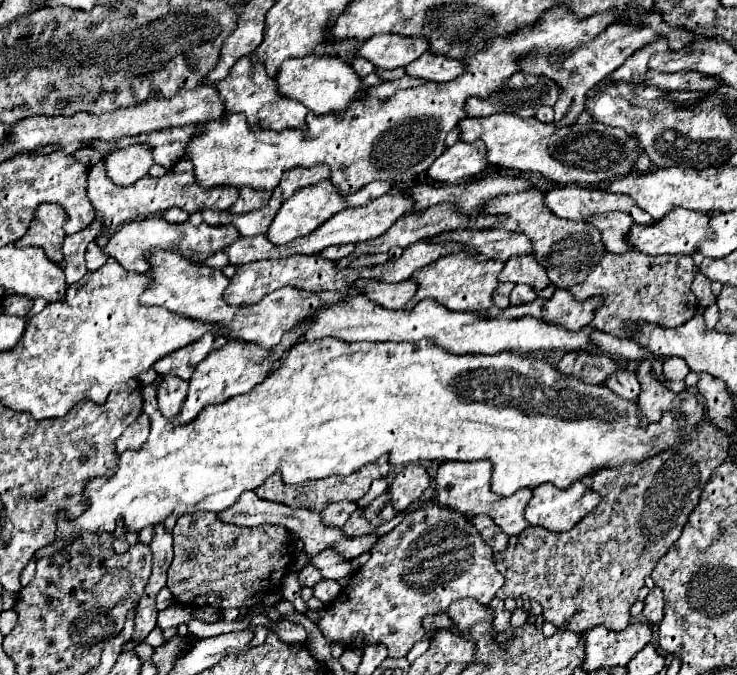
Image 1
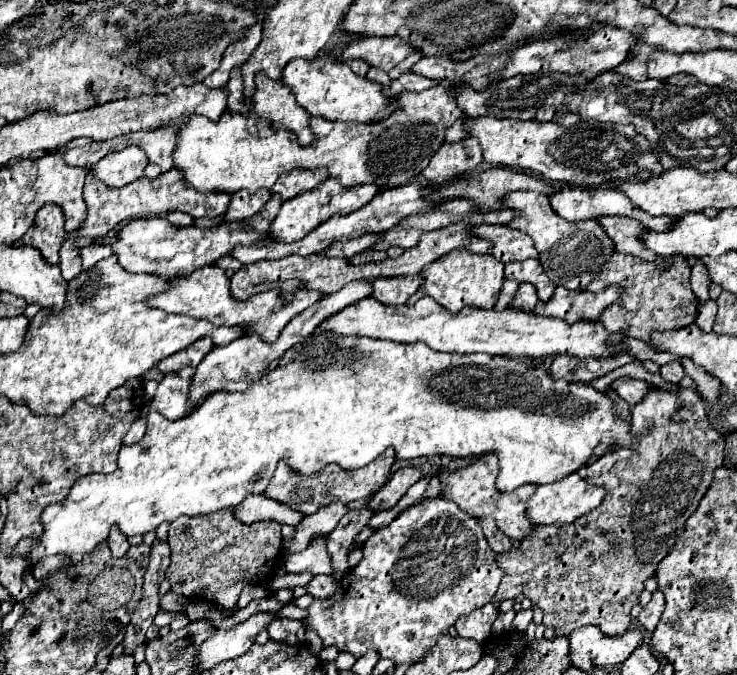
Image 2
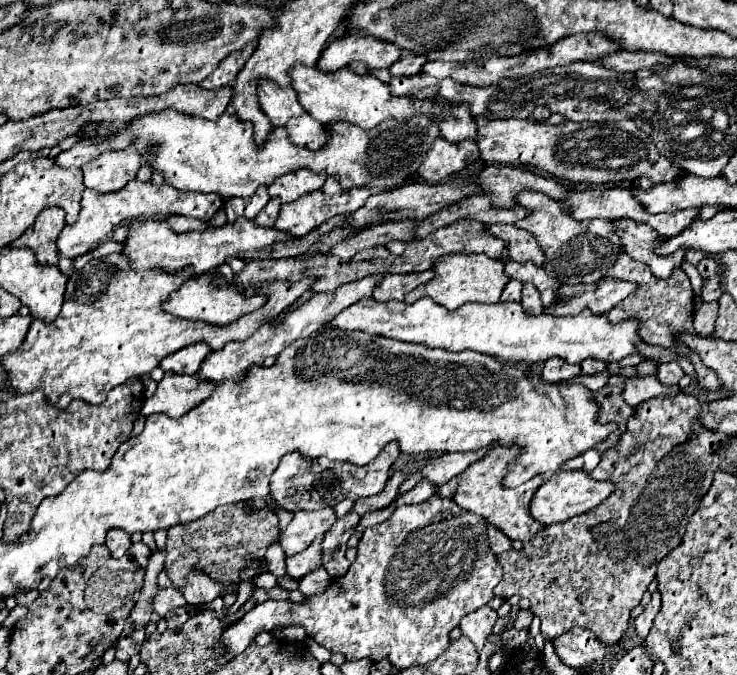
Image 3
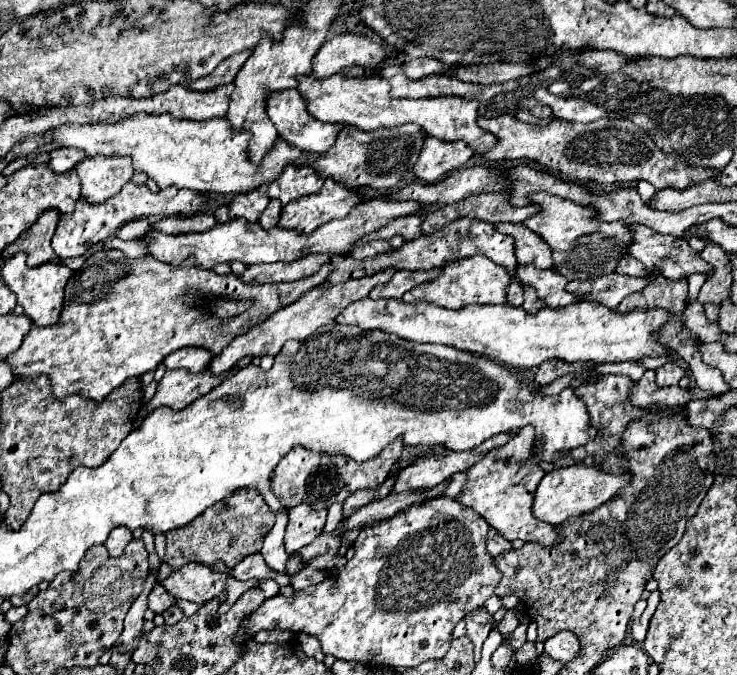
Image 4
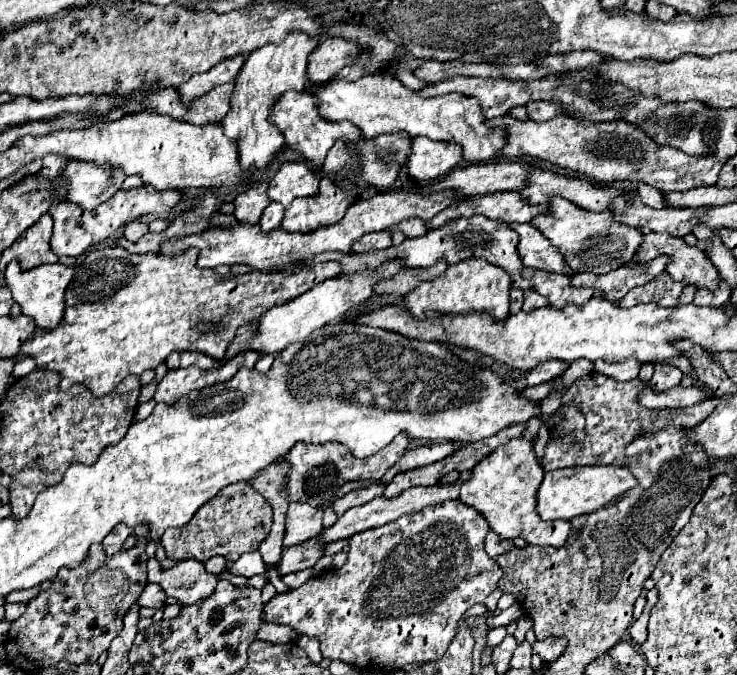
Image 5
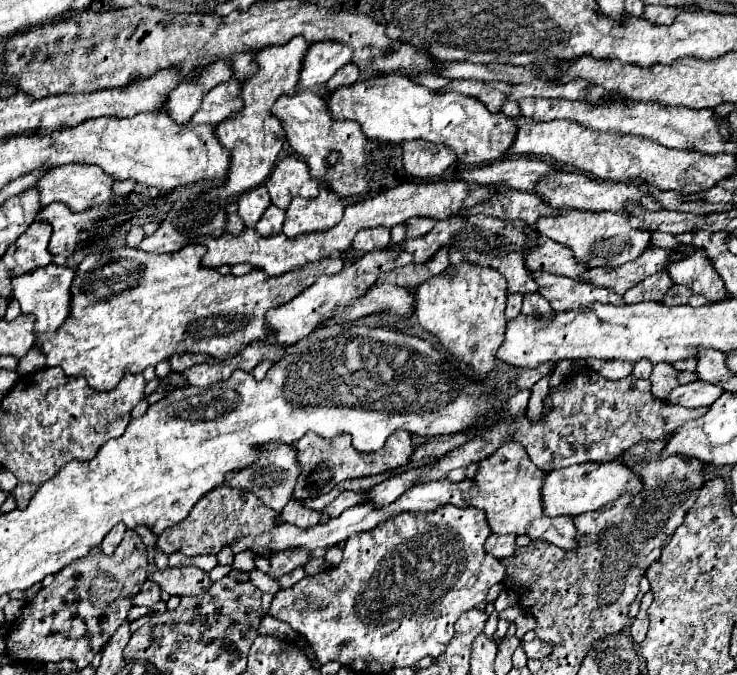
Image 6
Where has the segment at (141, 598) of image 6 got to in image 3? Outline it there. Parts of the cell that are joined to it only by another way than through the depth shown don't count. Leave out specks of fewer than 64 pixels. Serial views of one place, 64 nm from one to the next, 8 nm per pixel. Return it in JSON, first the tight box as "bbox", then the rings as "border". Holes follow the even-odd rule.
{"bbox":[152,586,186,616],"border":[[[172,586],[170,588],[160,588],[156,592],[156,600],[152,600],[152,608],[158,616],[166,616],[172,608],[178,608],[178,606],[186,606],[186,600]]]}

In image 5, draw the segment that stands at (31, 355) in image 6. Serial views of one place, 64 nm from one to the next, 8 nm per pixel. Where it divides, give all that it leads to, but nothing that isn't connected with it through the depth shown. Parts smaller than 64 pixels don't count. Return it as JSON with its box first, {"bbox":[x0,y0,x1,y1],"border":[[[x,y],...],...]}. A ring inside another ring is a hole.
{"bbox":[12,356,36,378],"border":[[[24,356],[24,358],[20,358],[20,360],[16,362],[12,376],[14,376],[14,378],[26,376],[26,374],[30,374],[34,368],[36,368],[36,360],[32,360],[32,356]]]}

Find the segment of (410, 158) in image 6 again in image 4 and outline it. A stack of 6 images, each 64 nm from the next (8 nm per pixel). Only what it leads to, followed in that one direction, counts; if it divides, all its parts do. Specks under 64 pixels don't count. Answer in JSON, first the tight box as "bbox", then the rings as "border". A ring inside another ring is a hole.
{"bbox":[412,136,472,184],"border":[[[428,136],[424,138],[418,162],[414,164],[412,172],[420,180],[432,184],[446,178],[446,174],[450,174],[452,170],[462,168],[470,158],[472,148],[468,148],[464,142],[444,142]]]}

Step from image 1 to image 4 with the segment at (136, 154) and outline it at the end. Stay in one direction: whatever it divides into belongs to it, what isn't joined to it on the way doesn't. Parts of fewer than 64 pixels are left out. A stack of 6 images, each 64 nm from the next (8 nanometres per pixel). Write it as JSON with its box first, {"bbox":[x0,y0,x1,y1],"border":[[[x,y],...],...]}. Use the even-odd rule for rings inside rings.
{"bbox":[72,156,132,204],"border":[[[96,156],[78,162],[72,168],[80,178],[80,198],[88,204],[100,204],[120,192],[120,188],[132,178],[132,162],[122,156]]]}

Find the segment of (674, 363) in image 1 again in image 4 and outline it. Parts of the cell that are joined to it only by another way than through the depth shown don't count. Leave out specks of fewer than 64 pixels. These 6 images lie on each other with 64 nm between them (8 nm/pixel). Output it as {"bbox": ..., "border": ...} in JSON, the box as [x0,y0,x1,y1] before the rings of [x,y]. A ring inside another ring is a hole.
{"bbox":[656,362,686,388],"border":[[[666,362],[664,366],[660,366],[656,370],[656,384],[660,388],[664,388],[664,386],[676,386],[684,374],[686,374],[684,368],[680,368],[674,362]]]}

